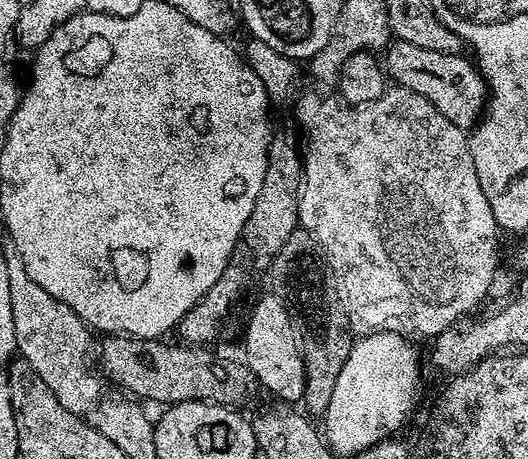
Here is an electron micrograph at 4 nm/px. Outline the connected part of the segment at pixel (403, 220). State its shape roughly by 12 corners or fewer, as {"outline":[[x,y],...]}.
{"outline":[[306,94],[298,225],[355,335],[433,340],[500,231],[467,131]]}

